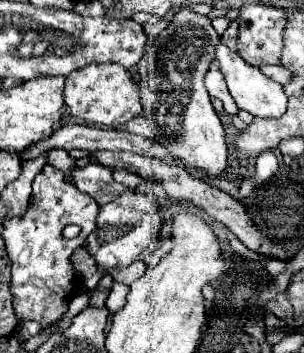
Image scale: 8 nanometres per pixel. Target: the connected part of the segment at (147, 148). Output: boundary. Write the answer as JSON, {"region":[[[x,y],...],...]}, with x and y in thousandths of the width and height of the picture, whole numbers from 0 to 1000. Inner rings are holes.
{"region":[[[204,354],[191,371],[178,371],[171,388],[145,394],[138,405],[118,405],[118,416],[92,422],[92,439],[72,439],[72,450],[105,450],[105,439],[132,439],[145,428],[171,428],[171,422],[276,422],[276,428],[329,428],[329,422],[355,422],[355,428],[434,428],[474,445],[520,445],[520,450],[546,450],[553,462],[579,462],[566,456],[566,445],[539,428],[539,416],[526,416],[520,405],[500,405],[461,382],[441,377],[408,377],[408,371],[382,371],[382,365],[322,365],[322,360],[289,360],[289,354]]]}

